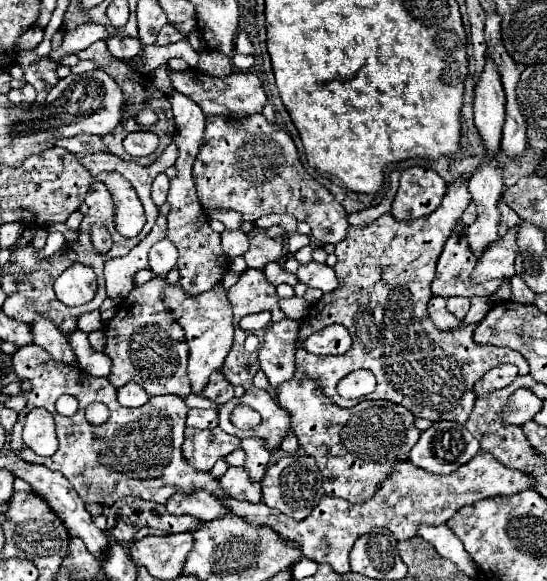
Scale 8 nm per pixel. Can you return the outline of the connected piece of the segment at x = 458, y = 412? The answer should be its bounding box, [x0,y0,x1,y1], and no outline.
[295,180,529,424]

